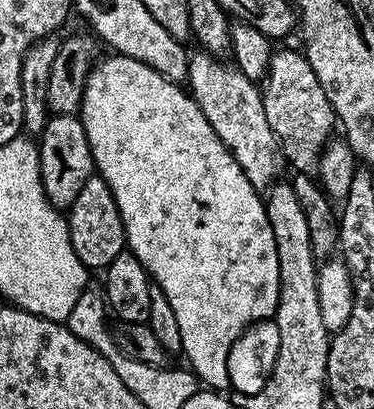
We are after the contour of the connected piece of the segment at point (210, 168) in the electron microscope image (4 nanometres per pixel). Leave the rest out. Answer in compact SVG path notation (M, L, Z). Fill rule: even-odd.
M109 53L94 66L87 77L87 85L83 93L79 118L83 129L87 129L87 141L91 145L91 157L96 174L111 189L115 197L115 205L119 205L119 217L123 217L125 242L128 250L141 262L145 274L159 289L163 289L163 297L167 297L172 311L175 312L175 321L179 321L179 337L181 351L189 358L188 366L194 375L206 388L218 393L224 392L230 386L228 377L228 354L234 341L240 337L246 328L262 320L268 320L277 314L279 301L279 257L275 253L275 233L271 233L271 221L267 221L264 198L258 188L247 181L243 169L239 169L239 161L219 141L215 129L211 129L211 121L203 117L199 105L188 90L160 75L155 69L143 65L143 61L135 61L126 55Z

